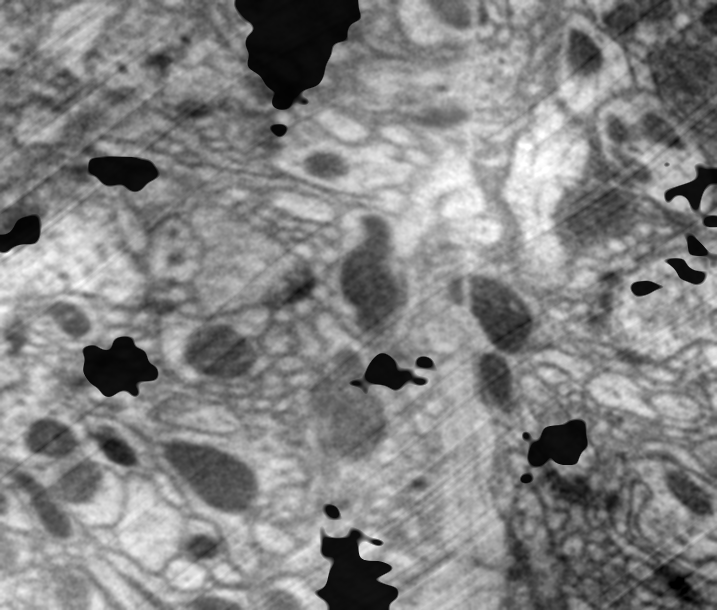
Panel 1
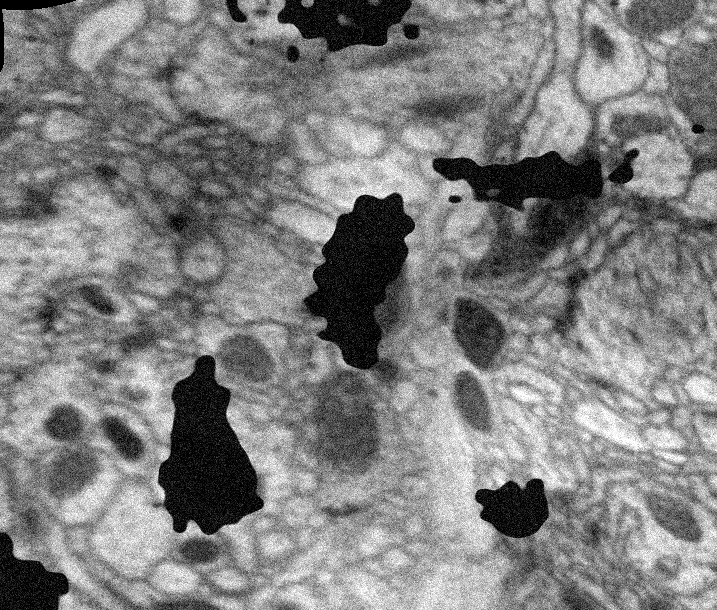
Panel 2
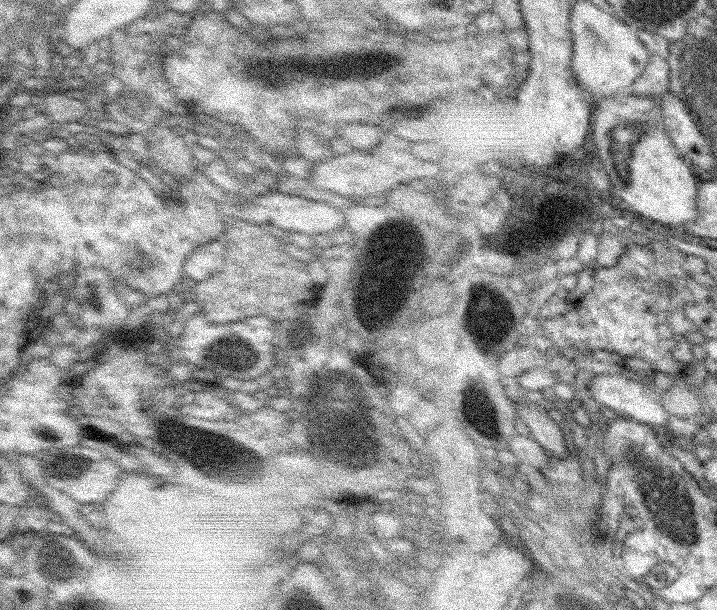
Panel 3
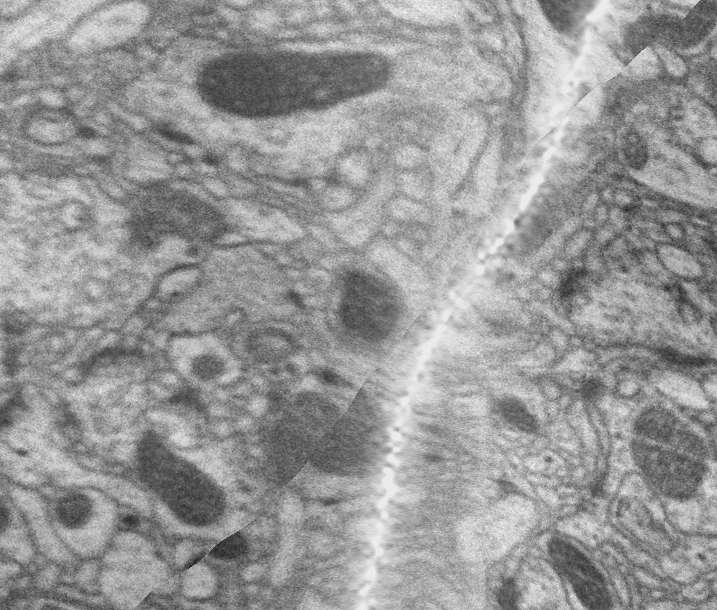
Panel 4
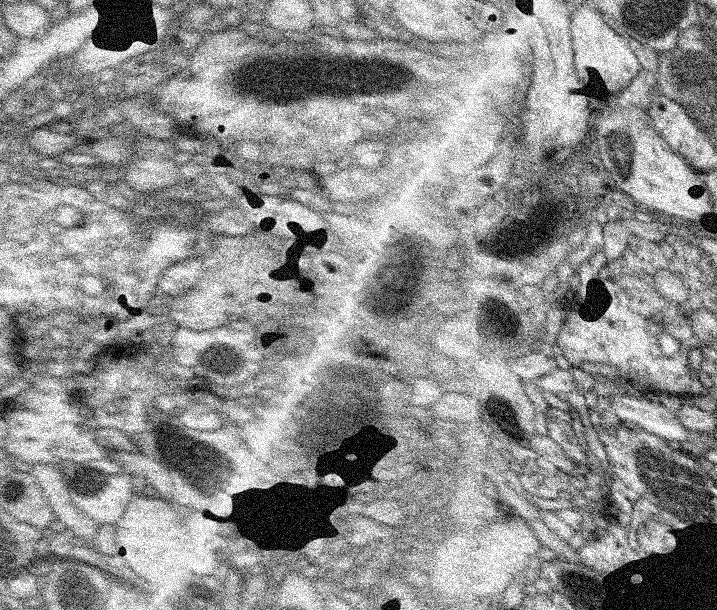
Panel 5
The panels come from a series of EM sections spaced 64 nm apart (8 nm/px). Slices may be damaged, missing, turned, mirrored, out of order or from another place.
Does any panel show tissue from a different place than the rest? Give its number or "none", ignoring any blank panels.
none

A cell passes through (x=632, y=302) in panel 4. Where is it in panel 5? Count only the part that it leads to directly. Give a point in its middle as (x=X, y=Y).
(x=626, y=328)

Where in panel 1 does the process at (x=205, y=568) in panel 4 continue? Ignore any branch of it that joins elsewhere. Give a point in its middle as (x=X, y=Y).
(x=180, y=574)

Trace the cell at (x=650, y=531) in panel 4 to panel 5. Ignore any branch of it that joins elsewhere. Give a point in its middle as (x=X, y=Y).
(x=695, y=507)

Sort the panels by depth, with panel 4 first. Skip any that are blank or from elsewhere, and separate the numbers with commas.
4, 5, 3, 2, 1

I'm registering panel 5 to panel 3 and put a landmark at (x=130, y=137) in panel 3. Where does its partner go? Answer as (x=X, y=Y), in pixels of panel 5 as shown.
(x=107, y=169)

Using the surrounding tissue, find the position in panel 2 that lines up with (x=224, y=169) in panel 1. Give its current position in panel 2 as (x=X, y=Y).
(x=237, y=179)

